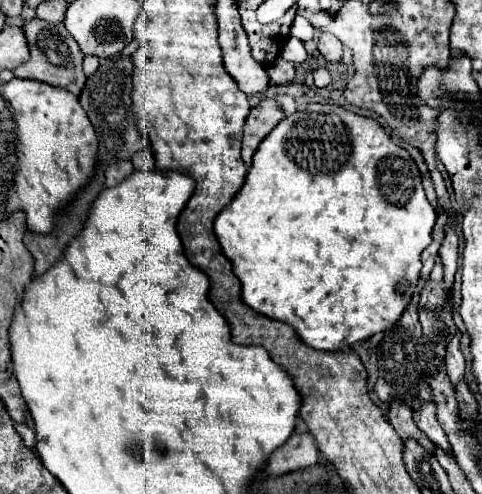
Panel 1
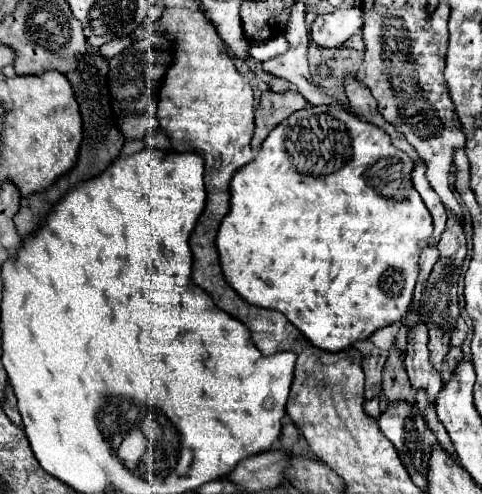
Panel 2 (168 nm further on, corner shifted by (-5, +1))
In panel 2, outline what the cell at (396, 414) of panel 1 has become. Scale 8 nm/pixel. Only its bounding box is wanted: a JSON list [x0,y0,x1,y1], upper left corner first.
[383,346,415,404]

